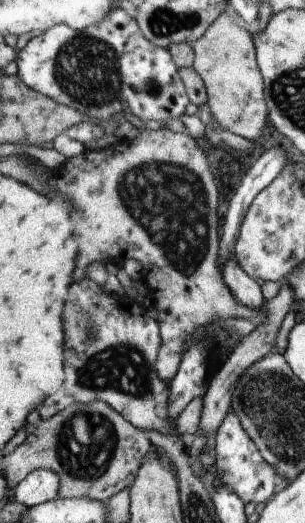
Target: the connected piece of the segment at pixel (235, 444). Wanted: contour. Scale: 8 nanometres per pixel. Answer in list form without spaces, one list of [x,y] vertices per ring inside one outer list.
[[[232,410],[232,414],[226,416],[222,426],[218,428],[214,462],[216,462],[216,470],[220,474],[222,484],[226,484],[232,492],[236,492],[244,500],[244,504],[250,504],[250,502],[266,504],[266,500],[270,496],[274,496],[274,492],[280,484],[280,476],[278,476],[276,468],[272,468],[272,464],[268,464],[268,460],[264,460],[264,456],[260,454],[260,448],[248,436],[248,432],[244,430],[244,424],[240,422],[240,418],[234,410]]]

